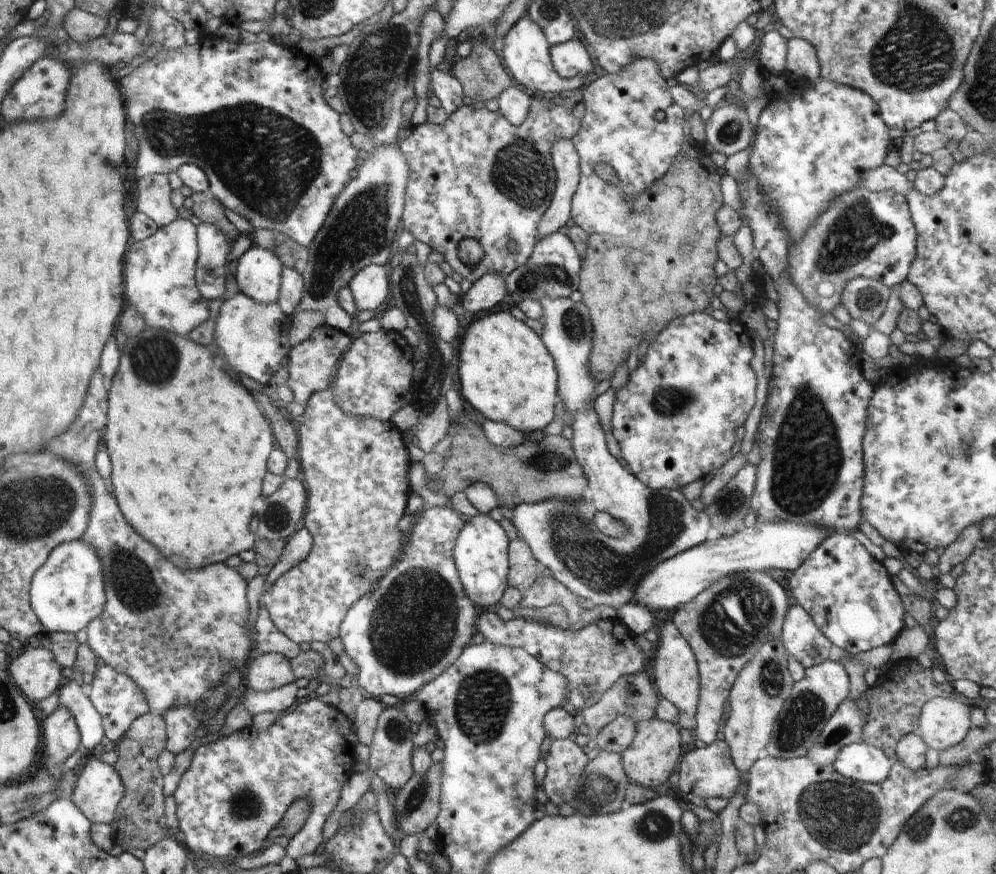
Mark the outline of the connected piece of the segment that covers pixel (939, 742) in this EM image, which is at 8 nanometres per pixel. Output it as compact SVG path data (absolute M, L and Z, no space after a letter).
M944 697L931 698L921 710L918 734L927 748L939 752L964 740L970 730L970 708L964 702Z

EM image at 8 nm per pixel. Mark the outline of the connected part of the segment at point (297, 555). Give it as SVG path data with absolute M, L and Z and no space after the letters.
M301 526L286 542L279 561L266 575L265 587L271 587L287 570L307 560L312 548L314 548L314 536L305 526Z

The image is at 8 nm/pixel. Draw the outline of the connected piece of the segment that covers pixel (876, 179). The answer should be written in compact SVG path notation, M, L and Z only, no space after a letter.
M882 164L879 168L868 169L862 176L862 186L869 191L885 191L888 189L900 191L904 196L914 188L904 173L896 168Z

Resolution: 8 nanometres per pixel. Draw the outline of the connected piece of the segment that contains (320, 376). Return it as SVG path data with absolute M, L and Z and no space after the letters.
M324 322L310 332L309 336L303 341L292 347L290 357L288 357L289 363L287 364L289 372L287 385L292 389L294 398L286 406L286 414L291 419L296 419L304 414L307 400L314 393L330 388L330 378L332 378L334 364L350 348L352 341L353 339L345 332L332 328Z

